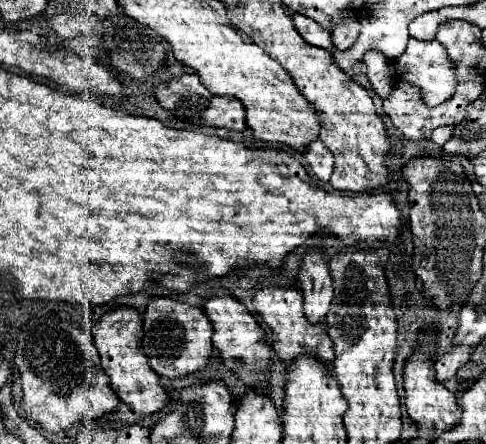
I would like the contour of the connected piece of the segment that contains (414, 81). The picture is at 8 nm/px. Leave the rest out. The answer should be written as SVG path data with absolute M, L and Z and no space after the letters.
M411 37L405 53L399 59L395 59L395 71L399 79L421 89L421 99L427 107L437 107L451 99L457 87L457 67L439 41L421 41Z

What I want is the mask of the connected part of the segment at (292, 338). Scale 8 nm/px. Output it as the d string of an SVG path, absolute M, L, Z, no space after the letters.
M271 285L263 287L257 291L253 297L253 305L257 315L261 315L263 323L271 329L273 337L273 349L277 357L287 363L303 353L311 353L319 357L321 361L333 361L333 341L327 335L327 325L325 323L311 323L307 315L303 313L303 293L297 287L281 287L281 285Z

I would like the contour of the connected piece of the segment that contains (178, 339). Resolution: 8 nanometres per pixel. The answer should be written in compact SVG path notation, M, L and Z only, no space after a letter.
M151 297L143 313L143 349L151 369L163 377L181 377L205 365L213 353L213 325L199 307L175 301L171 297Z

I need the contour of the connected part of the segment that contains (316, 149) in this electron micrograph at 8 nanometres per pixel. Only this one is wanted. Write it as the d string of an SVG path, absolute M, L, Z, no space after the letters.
M317 139L317 141L313 141L313 143L307 147L307 151L303 153L303 157L305 157L305 161L309 163L313 175L315 175L319 181L327 183L329 177L331 177L331 173L333 173L333 155L331 155L331 151L327 151L327 149L323 147L323 143Z

